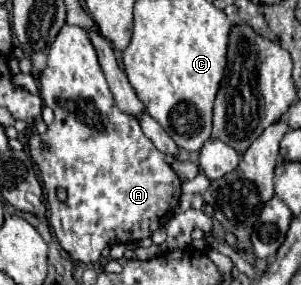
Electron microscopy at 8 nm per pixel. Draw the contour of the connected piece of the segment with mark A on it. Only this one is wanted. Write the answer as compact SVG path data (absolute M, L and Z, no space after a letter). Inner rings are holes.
M65 25L65 27L59 31L55 43L51 45L47 67L43 69L43 73L41 73L41 77L39 77L39 85L41 85L41 89L39 89L39 91L41 91L41 99L43 99L45 105L49 105L49 107L53 109L55 121L47 127L47 131L45 131L43 135L35 135L35 133L29 135L29 151L31 151L33 161L39 165L41 181L43 181L43 187L45 187L45 193L47 193L49 225L51 225L51 229L55 231L55 237L57 237L59 245L69 253L69 257L71 257L73 261L79 261L79 263L95 263L95 261L99 259L101 251L103 251L105 247L109 247L109 245L117 245L117 243L137 243L137 241L141 241L141 239L145 239L145 237L151 237L159 227L163 227L163 225L173 217L173 213L175 213L175 209L177 209L177 205L179 205L181 181L179 181L177 173L171 169L171 165L167 165L165 155L159 153L159 151L153 147L153 143L143 135L143 131L141 131L137 119L135 119L133 115L123 113L123 111L115 105L115 99L111 97L111 91L109 91L107 81L105 81L105 77L103 77L103 71L101 71L101 67L99 67L99 63L97 63L95 49L93 49L89 37L87 37L87 33L85 33L81 27ZM43 143L49 143L49 145L51 145L51 149L45 151L45 153L43 153L43 147L41 147ZM57 187L65 187L65 191L67 191L67 201L65 201L65 203L55 201L55 191L57 191Z

